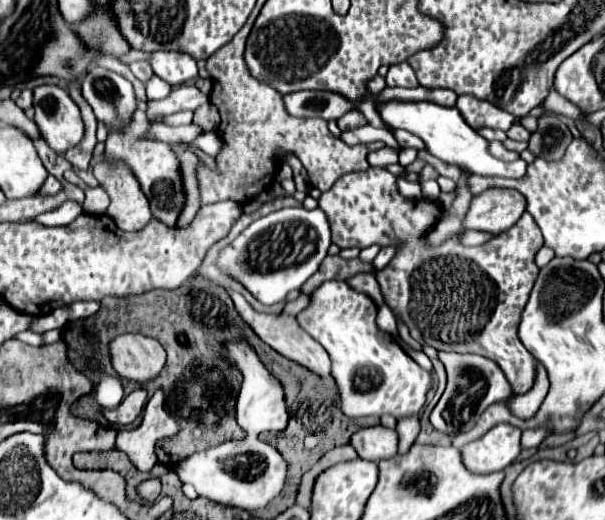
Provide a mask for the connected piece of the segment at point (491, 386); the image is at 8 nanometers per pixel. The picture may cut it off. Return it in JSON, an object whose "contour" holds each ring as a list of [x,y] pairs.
{"contour":[[[440,351],[438,359],[446,367],[448,385],[442,399],[438,401],[438,405],[430,415],[430,423],[438,431],[444,431],[446,435],[456,435],[458,431],[470,431],[488,405],[500,399],[508,399],[512,395],[510,383],[502,375],[502,369],[494,361],[482,355],[460,355],[460,353]]]}

